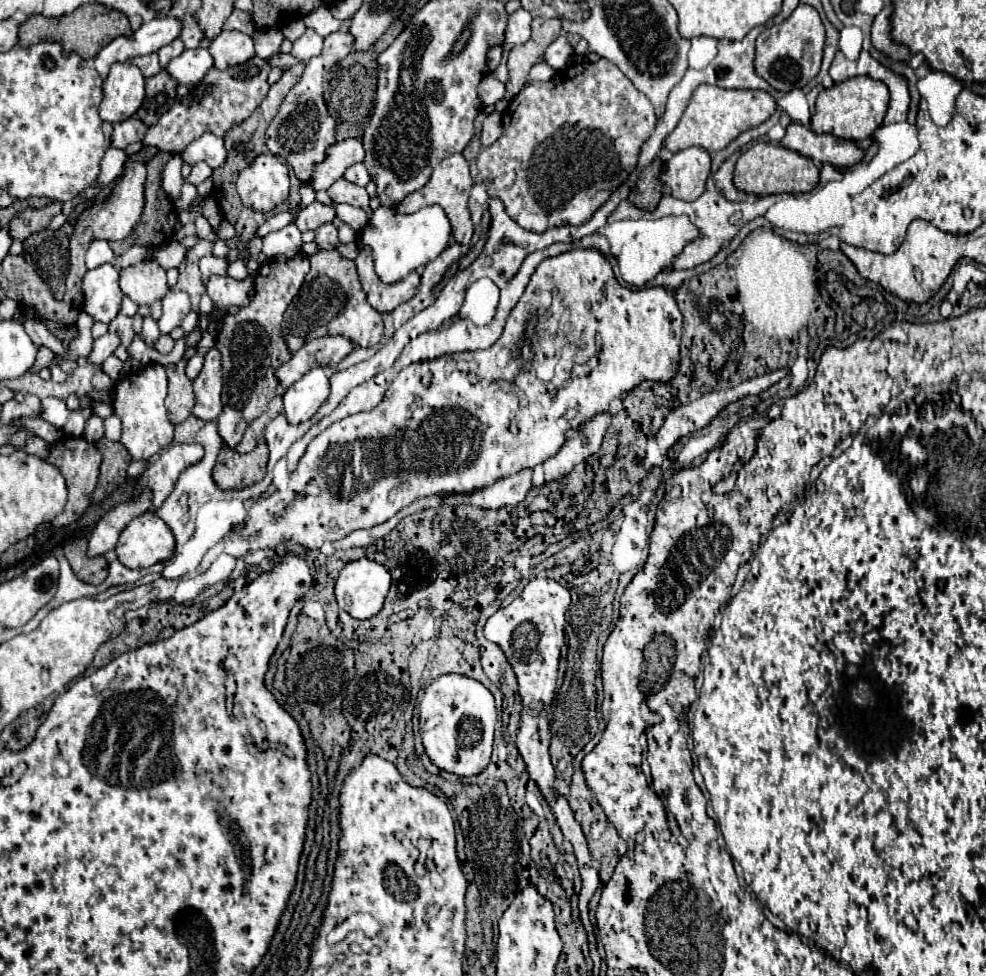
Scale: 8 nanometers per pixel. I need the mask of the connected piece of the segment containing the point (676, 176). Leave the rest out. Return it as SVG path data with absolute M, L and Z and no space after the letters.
M688 147L688 149L682 149L682 151L674 153L672 159L664 163L664 169L660 173L660 181L670 191L672 197L682 199L682 201L696 201L704 191L708 173L710 173L710 155L708 155L708 151L702 149L702 147Z

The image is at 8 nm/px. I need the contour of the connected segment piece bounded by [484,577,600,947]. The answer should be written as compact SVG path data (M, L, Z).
M536 577L524 587L524 591L510 605L500 607L486 621L484 635L488 641L502 647L504 655L508 657L508 663L512 665L512 669L518 677L518 687L520 687L520 697L522 697L524 707L522 707L522 719L520 719L520 729L518 729L518 737L516 737L516 747L518 747L522 759L526 761L530 779L536 781L536 785L540 787L544 799L552 807L552 813L554 813L564 837L574 847L574 855L578 859L578 869L582 875L580 919L588 931L590 945L594 947L592 939L596 939L596 937L594 937L594 927L592 927L590 915L588 915L588 901L594 895L594 891L598 889L600 879L598 879L598 871L590 865L590 853L588 853L588 845L586 845L582 827L580 827L580 823L576 823L568 801L562 795L558 795L558 791L554 787L556 773L554 773L554 765L550 763L548 747L550 745L550 727L548 727L548 719L546 719L546 709L552 703L554 691L556 691L558 659L560 659L560 647L564 645L565 615L570 603L570 591L564 585L560 585L558 581L548 579L548 577Z

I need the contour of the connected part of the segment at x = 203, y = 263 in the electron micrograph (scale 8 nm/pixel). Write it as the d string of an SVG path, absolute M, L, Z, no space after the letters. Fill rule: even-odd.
M210 255L210 257L202 257L200 259L200 273L202 273L202 283L208 283L208 279L210 277L214 277L214 275L224 275L226 273L226 261L220 257L214 257L214 255Z

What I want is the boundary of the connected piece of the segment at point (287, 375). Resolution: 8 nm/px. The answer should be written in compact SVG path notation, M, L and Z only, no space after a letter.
M320 337L314 341L308 341L300 351L292 355L288 363L276 369L278 383L288 389L294 381L298 381L304 373L308 373L314 367L334 367L338 365L354 345L346 337Z

